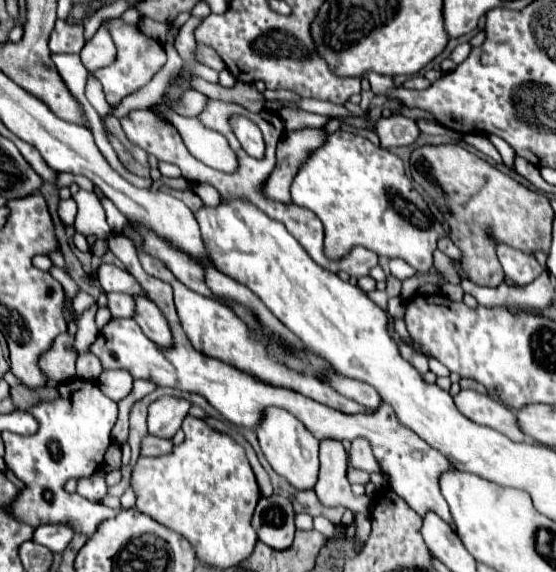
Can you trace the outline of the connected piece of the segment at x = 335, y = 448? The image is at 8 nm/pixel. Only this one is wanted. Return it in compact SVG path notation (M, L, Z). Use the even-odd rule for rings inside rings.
M323 439L319 447L319 481L315 493L326 506L343 506L353 513L369 513L373 500L367 495L355 497L347 481L347 451L335 439Z

